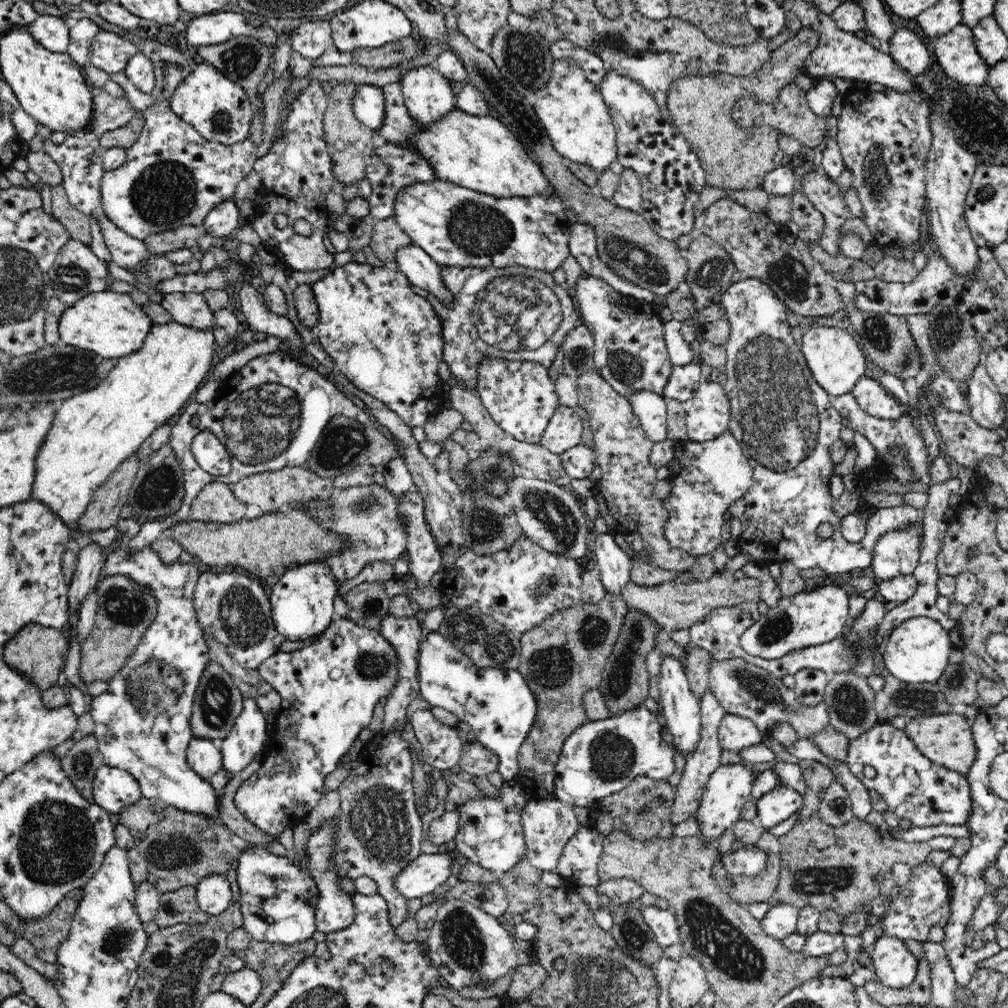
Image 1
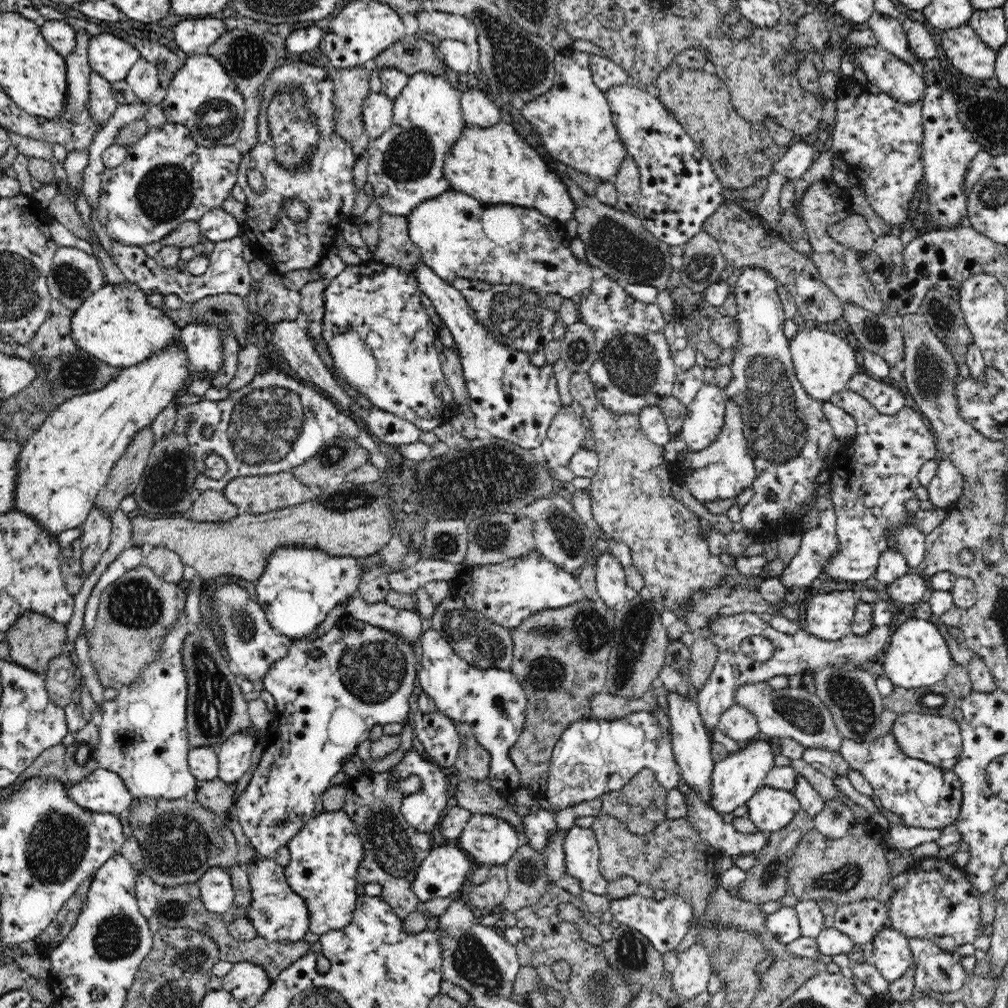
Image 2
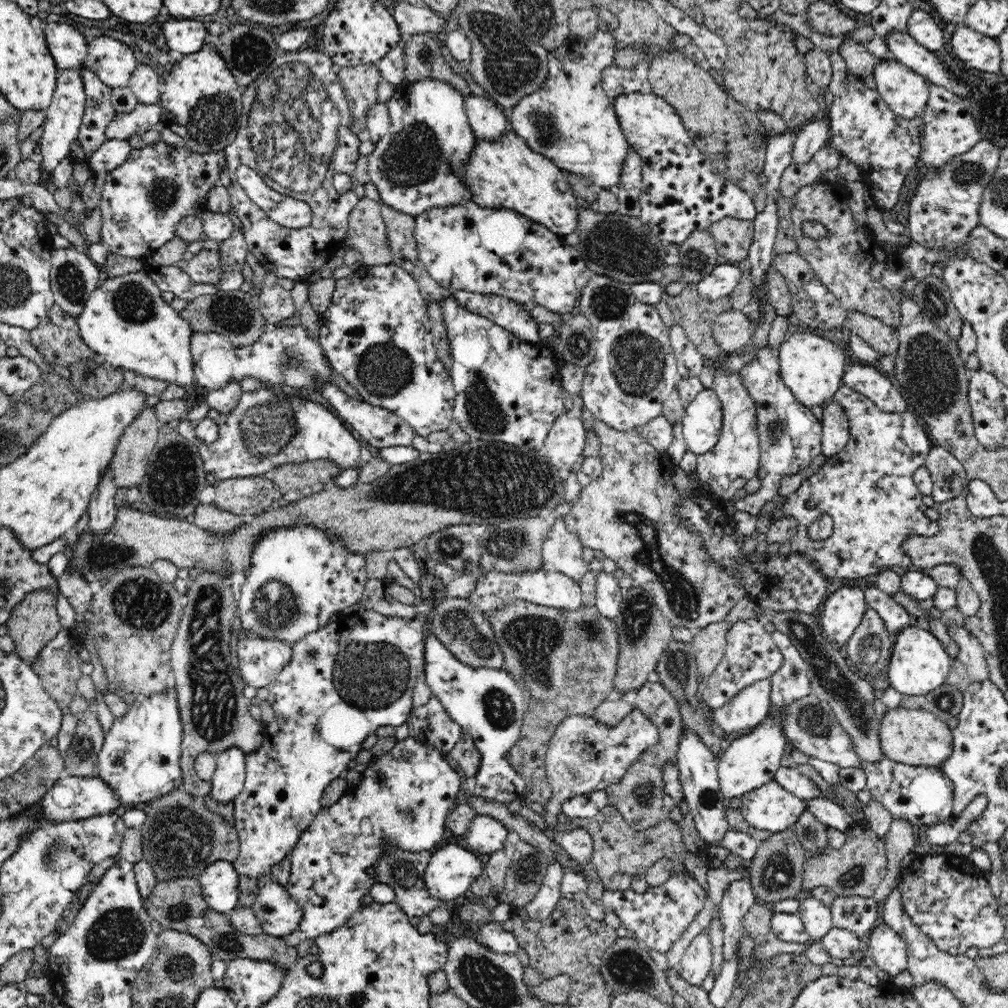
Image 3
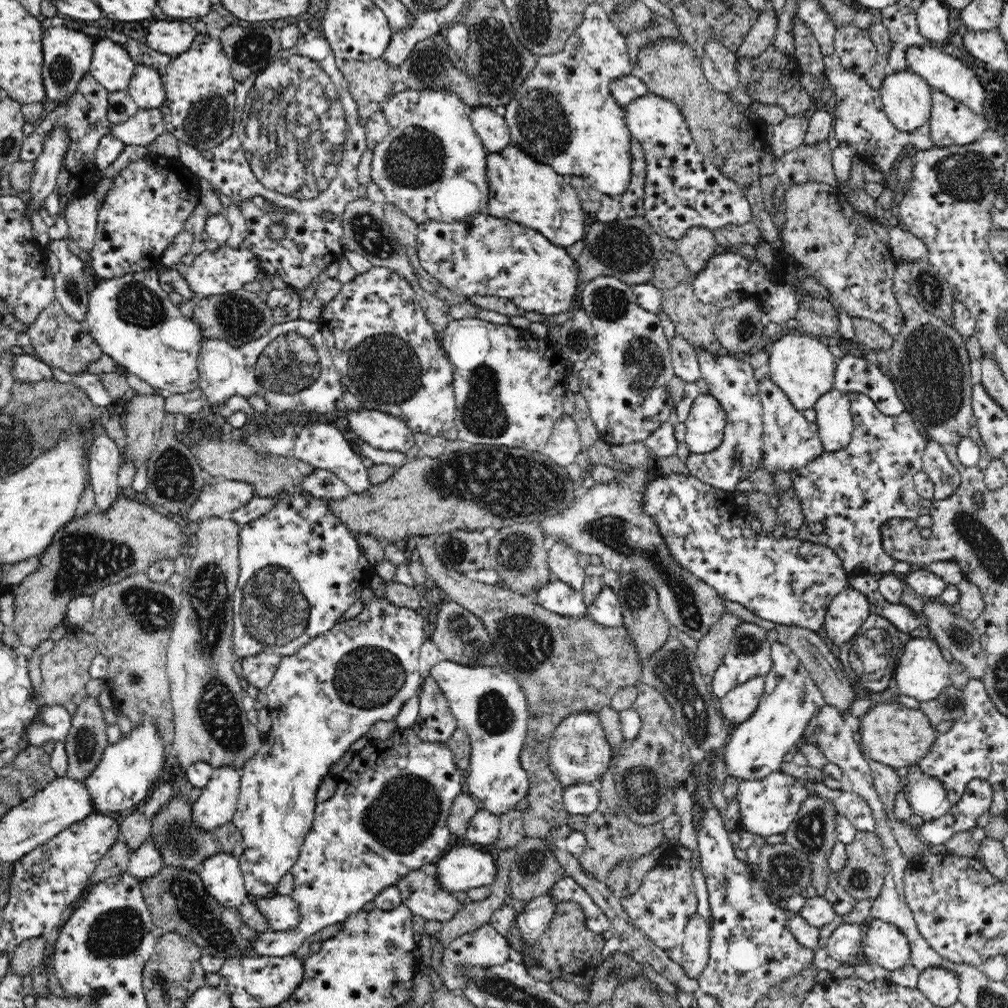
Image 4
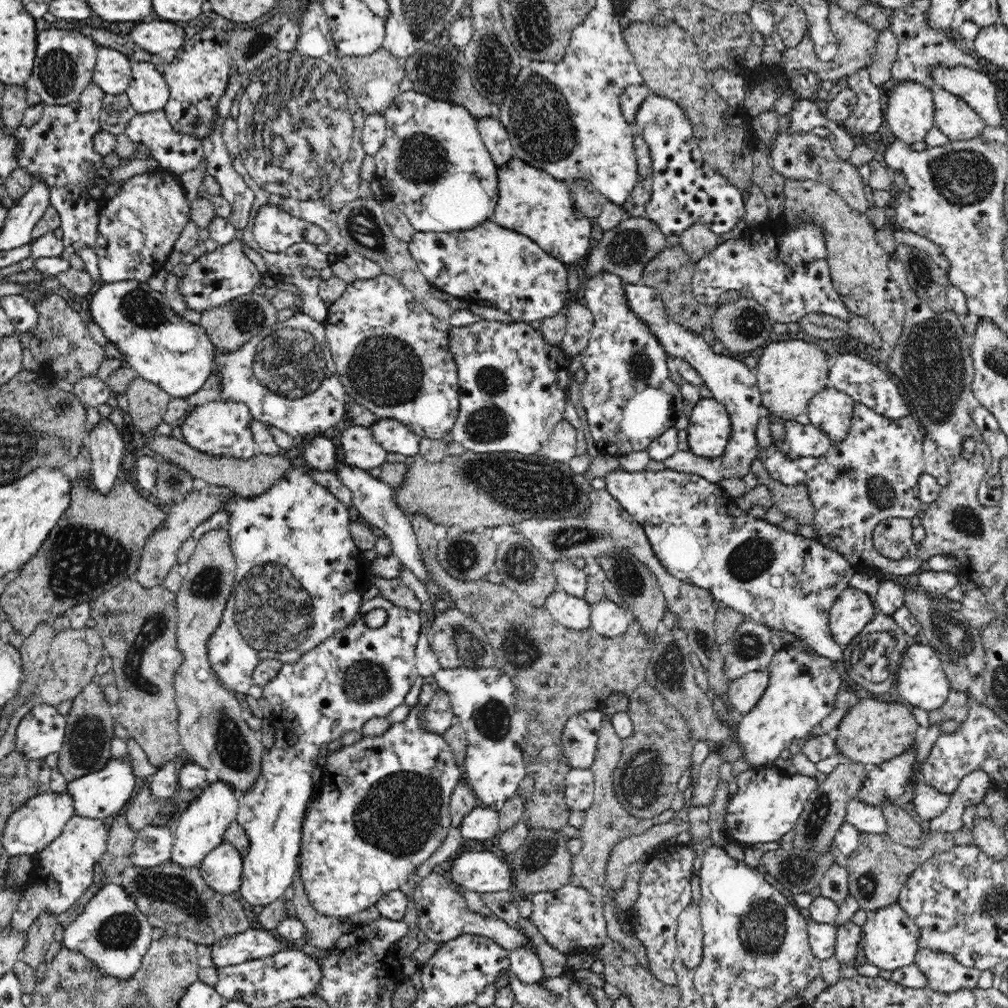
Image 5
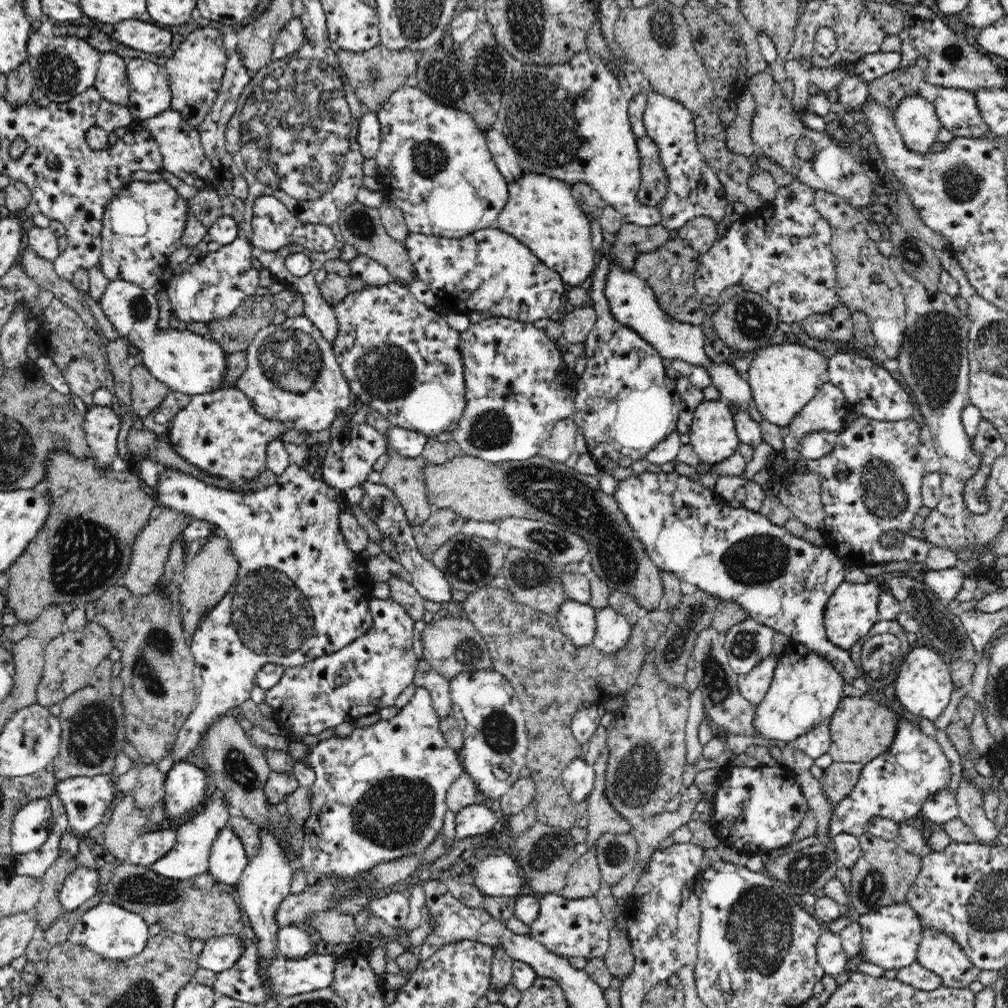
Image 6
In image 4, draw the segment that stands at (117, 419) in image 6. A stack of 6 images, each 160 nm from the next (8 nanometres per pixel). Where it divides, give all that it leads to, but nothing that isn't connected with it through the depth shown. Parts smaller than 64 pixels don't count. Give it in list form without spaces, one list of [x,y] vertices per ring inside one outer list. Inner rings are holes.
[[[104,432],[94,438],[88,456],[89,482],[95,492],[97,510],[106,511],[120,495],[118,473],[122,455],[116,440]]]

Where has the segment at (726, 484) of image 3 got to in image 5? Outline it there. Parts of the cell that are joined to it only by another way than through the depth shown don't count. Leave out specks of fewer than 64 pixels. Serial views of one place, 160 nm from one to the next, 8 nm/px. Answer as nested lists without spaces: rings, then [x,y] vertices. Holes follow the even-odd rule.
[[[624,282],[623,287],[628,308],[638,316],[638,319],[646,323],[648,330],[652,331],[654,337],[662,345],[666,356],[678,357],[690,363],[699,372],[704,385],[712,391],[712,399],[721,402],[730,416],[732,436],[730,436],[730,444],[726,446],[726,452],[722,457],[710,460],[695,456],[692,451],[679,451],[663,462],[664,467],[675,472],[697,474],[713,483],[722,480],[722,478],[743,478],[751,472],[752,462],[757,459],[759,444],[756,442],[756,432],[758,420],[764,413],[761,393],[754,372],[744,365],[741,356],[732,357],[729,354],[714,353],[707,341],[698,333],[674,322],[664,308],[662,299],[655,288],[646,286],[642,282],[636,284]]]

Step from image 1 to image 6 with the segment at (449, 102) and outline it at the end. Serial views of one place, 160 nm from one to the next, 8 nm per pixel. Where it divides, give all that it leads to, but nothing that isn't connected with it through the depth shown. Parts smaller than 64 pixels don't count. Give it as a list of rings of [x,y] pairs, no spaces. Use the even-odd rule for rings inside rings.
[[[409,85],[397,88],[390,95],[390,98],[388,98],[380,108],[378,108],[378,110],[372,110],[371,112],[374,112],[374,115],[378,117],[381,132],[379,151],[375,156],[378,169],[375,177],[382,185],[380,192],[383,194],[383,197],[388,198],[394,206],[398,207],[399,210],[402,211],[404,220],[406,221],[406,226],[410,233],[441,236],[442,238],[449,239],[461,239],[463,236],[472,234],[477,230],[497,228],[498,215],[501,214],[507,200],[509,199],[508,186],[510,183],[504,178],[500,169],[493,161],[493,156],[489,151],[484,130],[475,123],[475,120],[467,112],[444,106],[443,104],[436,102],[433,98],[430,98],[430,95],[426,94],[418,86],[412,87]]]

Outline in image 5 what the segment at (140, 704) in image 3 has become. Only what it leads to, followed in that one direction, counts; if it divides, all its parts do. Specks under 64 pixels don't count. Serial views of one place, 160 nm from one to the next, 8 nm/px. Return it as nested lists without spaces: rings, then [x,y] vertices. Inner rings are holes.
[[[129,756],[122,760],[111,758],[102,770],[80,776],[67,783],[67,792],[74,805],[74,815],[103,822],[109,821],[116,815],[116,812],[130,800],[134,790],[136,790],[136,778],[132,775]]]

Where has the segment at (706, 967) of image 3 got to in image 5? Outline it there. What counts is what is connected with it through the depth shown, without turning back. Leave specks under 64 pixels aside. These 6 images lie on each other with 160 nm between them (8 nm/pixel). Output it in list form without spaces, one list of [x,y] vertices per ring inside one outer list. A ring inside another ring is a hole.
[[[693,901],[678,918],[677,958],[689,969],[694,969],[702,960],[703,931],[701,930],[701,911]]]

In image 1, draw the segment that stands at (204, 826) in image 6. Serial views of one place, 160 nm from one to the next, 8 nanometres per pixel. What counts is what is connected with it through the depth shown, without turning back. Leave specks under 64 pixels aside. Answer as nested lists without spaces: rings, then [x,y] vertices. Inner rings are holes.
[[[244,699],[243,709],[235,720],[233,729],[225,739],[222,739],[220,752],[222,755],[222,769],[228,773],[237,773],[244,770],[257,754],[264,751],[264,738],[269,734],[270,727],[264,713],[258,709],[254,699]]]

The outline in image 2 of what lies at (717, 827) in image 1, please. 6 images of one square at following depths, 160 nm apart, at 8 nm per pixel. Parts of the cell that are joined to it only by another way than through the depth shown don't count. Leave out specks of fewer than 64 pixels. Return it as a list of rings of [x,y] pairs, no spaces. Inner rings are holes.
[[[756,739],[740,747],[740,750],[736,752],[729,752],[723,760],[715,763],[711,774],[711,795],[713,809],[718,815],[732,812],[738,806],[746,805],[750,797],[765,786],[768,771],[776,766],[774,764],[776,753],[778,753],[778,747],[773,740]]]

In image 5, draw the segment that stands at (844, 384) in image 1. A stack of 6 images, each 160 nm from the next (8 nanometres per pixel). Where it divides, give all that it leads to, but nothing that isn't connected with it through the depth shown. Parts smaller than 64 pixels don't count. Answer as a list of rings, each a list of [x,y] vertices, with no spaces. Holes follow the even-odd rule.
[[[803,339],[772,341],[763,348],[761,354],[756,354],[756,379],[759,392],[761,393],[761,404],[764,413],[770,413],[776,419],[784,422],[794,422],[798,416],[807,413],[810,400],[827,388],[827,380],[832,361],[816,345]]]

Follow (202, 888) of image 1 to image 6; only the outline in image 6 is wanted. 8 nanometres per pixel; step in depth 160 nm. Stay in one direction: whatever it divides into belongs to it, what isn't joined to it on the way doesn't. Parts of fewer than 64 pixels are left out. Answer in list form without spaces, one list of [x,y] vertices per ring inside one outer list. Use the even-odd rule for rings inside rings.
[[[226,824],[212,842],[208,873],[216,882],[230,888],[240,881],[248,862],[245,848],[237,832]]]

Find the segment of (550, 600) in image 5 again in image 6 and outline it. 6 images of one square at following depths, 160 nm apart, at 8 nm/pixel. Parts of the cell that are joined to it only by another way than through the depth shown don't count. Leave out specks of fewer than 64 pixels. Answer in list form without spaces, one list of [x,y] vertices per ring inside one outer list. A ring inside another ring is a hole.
[[[564,601],[556,614],[560,630],[574,647],[587,647],[593,642],[597,610],[590,604]]]

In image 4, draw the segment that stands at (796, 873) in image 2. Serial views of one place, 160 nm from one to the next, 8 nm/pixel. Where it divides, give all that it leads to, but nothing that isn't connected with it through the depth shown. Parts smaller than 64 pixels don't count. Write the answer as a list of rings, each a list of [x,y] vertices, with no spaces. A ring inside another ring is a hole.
[[[857,831],[855,839],[845,845],[847,862],[840,874],[840,885],[857,902],[874,902],[880,896],[888,876],[888,859],[884,848],[875,832],[864,831]]]

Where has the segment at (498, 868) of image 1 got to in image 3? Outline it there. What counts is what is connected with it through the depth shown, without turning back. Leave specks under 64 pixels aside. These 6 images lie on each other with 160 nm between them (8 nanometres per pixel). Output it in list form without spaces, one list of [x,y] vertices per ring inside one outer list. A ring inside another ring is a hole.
[[[478,814],[462,838],[471,851],[488,855],[504,846],[507,834],[508,829],[500,821],[490,815]]]

